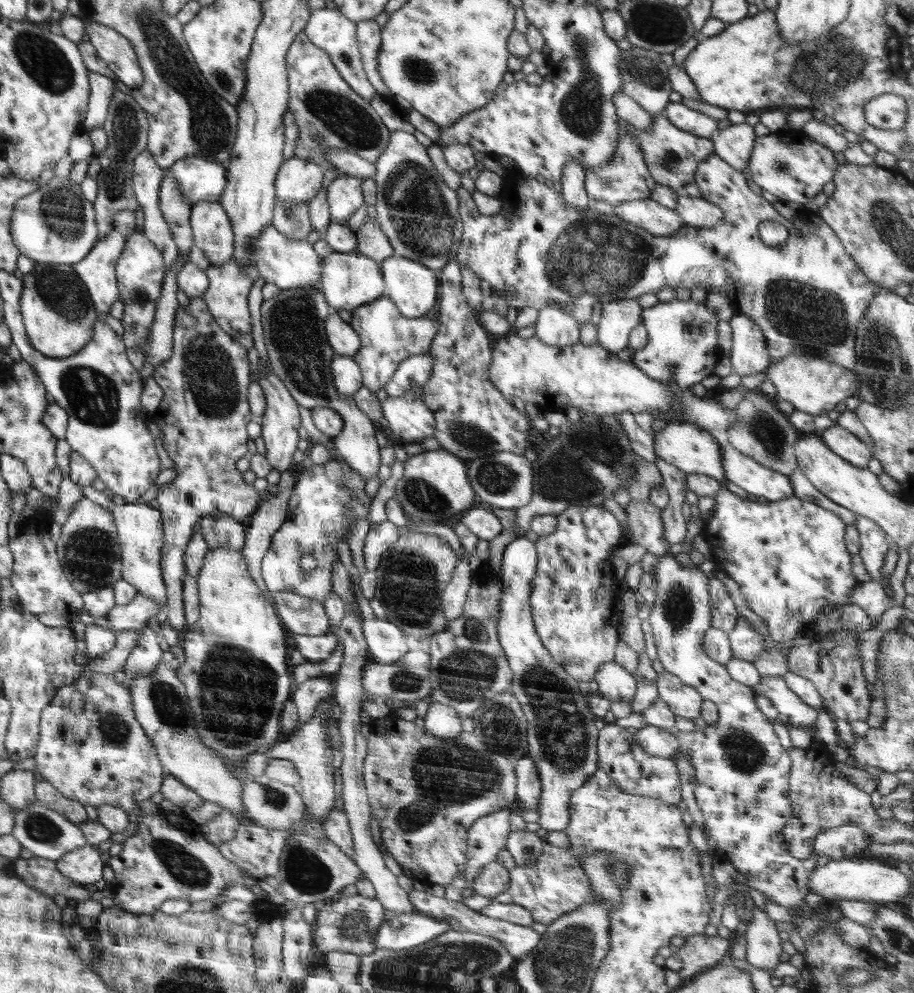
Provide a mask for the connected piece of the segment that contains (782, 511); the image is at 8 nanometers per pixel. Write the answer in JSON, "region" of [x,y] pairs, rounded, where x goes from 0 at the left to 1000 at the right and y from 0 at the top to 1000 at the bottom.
{"region":[[[793,487],[789,488],[789,492],[786,494],[786,497],[781,499],[781,503],[783,504],[781,518],[778,520],[779,523],[771,526],[768,538],[771,540],[775,548],[777,548],[784,573],[790,574],[796,581],[807,587],[810,595],[814,599],[816,610],[818,610],[825,618],[834,621],[834,623],[838,625],[840,636],[845,645],[849,646],[852,650],[865,647],[869,642],[884,637],[884,633],[894,618],[904,616],[904,614],[908,614],[910,611],[922,612],[931,609],[928,603],[930,603],[930,599],[932,599],[932,595],[934,595],[934,591],[937,591],[938,584],[931,576],[931,559],[923,548],[923,536],[927,528],[916,518],[898,510],[893,510],[891,507],[875,504],[869,498],[852,505],[835,505],[834,503],[826,505],[821,503],[816,504],[803,498],[803,496],[794,491]]]}

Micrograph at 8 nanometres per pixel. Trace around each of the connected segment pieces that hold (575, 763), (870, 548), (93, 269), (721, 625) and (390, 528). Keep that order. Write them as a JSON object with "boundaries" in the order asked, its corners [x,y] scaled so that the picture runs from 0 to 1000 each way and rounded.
{"boundaries":[[[[574,540],[565,541],[556,550],[550,559],[548,576],[545,579],[549,586],[549,601],[545,611],[545,647],[550,653],[556,669],[560,674],[560,687],[557,690],[559,699],[570,710],[577,725],[577,761],[589,774],[592,785],[592,804],[589,817],[592,820],[590,830],[595,836],[615,836],[621,832],[624,803],[628,796],[633,795],[653,774],[653,743],[655,735],[650,730],[653,724],[642,709],[643,701],[633,695],[632,686],[619,679],[619,676],[605,663],[593,650],[586,637],[580,611],[582,598],[582,584],[588,576],[589,560],[585,548]]],[[[937,519],[935,530],[940,536],[940,558],[953,582],[952,586],[964,586],[964,573],[973,555],[974,542],[957,524],[949,520]]],[[[129,233],[119,234],[118,238],[109,240],[103,252],[81,267],[85,276],[90,277],[97,296],[101,298],[105,313],[118,314],[120,308],[132,300],[127,290],[127,263],[136,254],[138,240]]],[[[781,579],[777,582],[775,595],[779,613],[778,631],[799,637],[810,621],[795,592]]],[[[425,523],[416,528],[407,527],[397,552],[399,571],[403,575],[411,575],[418,558],[429,550],[438,540],[438,531]]]]}

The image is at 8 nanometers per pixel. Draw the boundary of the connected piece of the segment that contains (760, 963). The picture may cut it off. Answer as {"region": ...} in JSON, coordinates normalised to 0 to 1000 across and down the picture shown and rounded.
{"region":[[[819,911],[824,918],[823,927],[817,932],[814,943],[817,947],[815,967],[823,973],[834,977],[848,975],[856,968],[856,946],[847,927],[838,920],[838,916]]]}

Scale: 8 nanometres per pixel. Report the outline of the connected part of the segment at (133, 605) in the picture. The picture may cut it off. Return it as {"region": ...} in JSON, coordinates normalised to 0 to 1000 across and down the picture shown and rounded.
{"region":[[[150,598],[150,601],[139,610],[126,609],[116,619],[116,623],[125,638],[136,636],[136,634],[147,634],[147,632],[155,634],[161,631],[161,625],[178,613],[181,611],[177,612],[171,606],[164,606],[160,600]]]}

